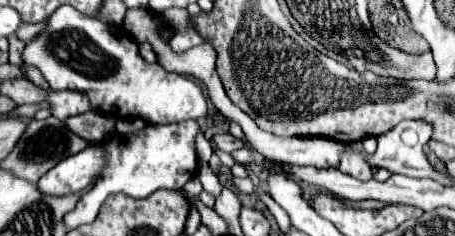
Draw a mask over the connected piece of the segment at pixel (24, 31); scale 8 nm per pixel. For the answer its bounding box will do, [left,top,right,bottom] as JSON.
[19,18,49,40]

